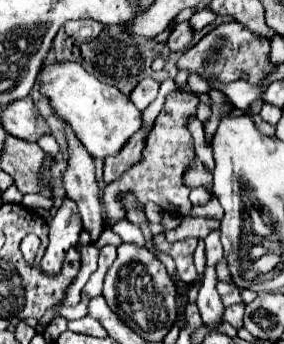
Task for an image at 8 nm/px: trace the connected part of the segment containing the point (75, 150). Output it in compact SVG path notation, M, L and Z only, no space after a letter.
M63 122L67 138L67 168L63 172L61 184L69 198L79 206L83 226L91 232L91 240L97 240L103 232L103 208L99 200L99 186L95 180L95 162L79 142L69 124Z

